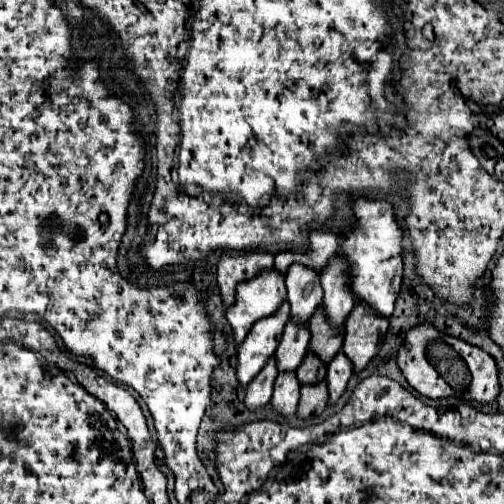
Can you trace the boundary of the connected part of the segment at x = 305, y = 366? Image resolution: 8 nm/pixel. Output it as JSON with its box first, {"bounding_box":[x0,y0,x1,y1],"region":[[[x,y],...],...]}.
{"bounding_box":[296,351,326,385],"region":[[[312,351],[306,353],[302,365],[296,369],[300,385],[316,385],[326,377],[326,363],[322,363]]]}

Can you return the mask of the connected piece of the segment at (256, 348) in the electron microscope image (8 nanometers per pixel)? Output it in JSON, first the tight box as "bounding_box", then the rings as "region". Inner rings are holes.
{"bounding_box":[236,301,288,387],"region":[[[286,301],[282,303],[282,309],[278,313],[264,317],[262,321],[256,321],[250,329],[250,337],[242,343],[242,349],[238,349],[238,367],[236,377],[242,387],[246,387],[268,363],[268,357],[274,355],[274,349],[278,347],[278,341],[282,337],[284,325],[288,323]]]}

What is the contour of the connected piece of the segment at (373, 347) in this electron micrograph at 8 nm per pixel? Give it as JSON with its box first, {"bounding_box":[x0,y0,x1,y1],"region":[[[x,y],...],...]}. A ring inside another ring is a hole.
{"bounding_box":[342,309,388,373],"region":[[[352,309],[344,323],[344,343],[342,351],[354,365],[354,373],[360,373],[376,355],[384,343],[388,331],[388,321],[382,317],[370,317],[366,309]]]}

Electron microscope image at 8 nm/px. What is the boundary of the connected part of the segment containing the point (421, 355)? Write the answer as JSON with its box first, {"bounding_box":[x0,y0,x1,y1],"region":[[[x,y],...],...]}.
{"bounding_box":[398,325,500,403],"region":[[[420,325],[406,335],[406,341],[398,351],[398,367],[402,369],[410,387],[428,399],[458,395],[472,403],[492,403],[500,393],[498,365],[494,357],[474,345],[462,343],[452,335],[438,333],[436,329],[430,329],[430,325]]]}

